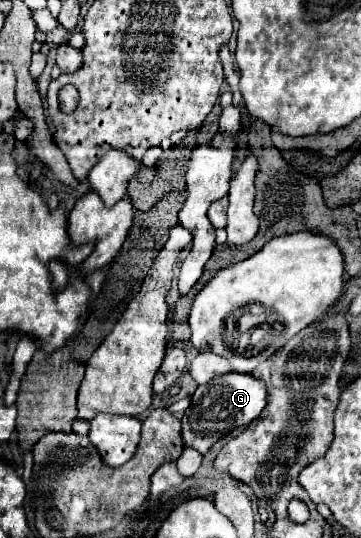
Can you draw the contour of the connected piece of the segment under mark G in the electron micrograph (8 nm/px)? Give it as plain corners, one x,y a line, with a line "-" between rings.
224,374
200,384
192,394
192,402
182,416
182,440
184,446
206,454
210,446
222,436
230,434
238,426
248,426
266,406
266,384
252,374

